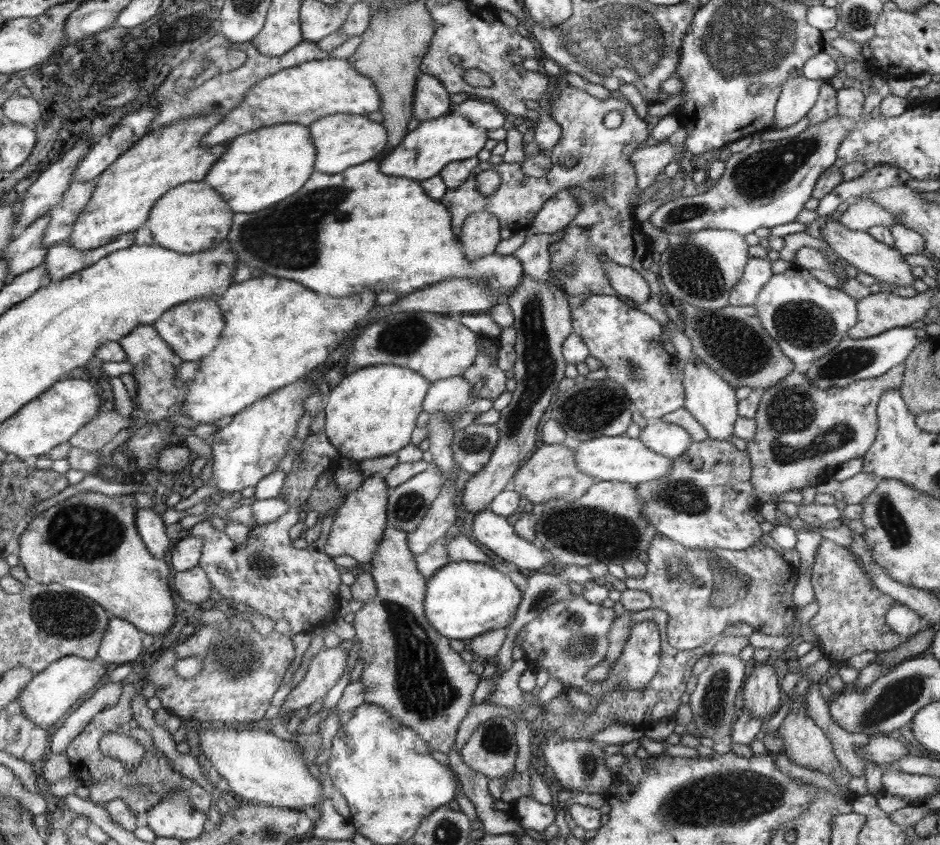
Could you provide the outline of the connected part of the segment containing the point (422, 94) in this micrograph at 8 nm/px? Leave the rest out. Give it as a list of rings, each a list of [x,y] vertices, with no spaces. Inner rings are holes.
[[[428,74],[418,75],[416,98],[413,102],[414,118],[429,121],[446,114],[451,109],[451,96],[440,79]]]

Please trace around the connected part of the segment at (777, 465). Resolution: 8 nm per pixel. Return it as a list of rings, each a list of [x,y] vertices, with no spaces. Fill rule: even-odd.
[[[898,364],[883,376],[858,380],[846,387],[814,387],[802,372],[792,372],[784,381],[774,387],[766,388],[761,395],[761,402],[755,415],[757,432],[753,440],[747,442],[746,450],[752,461],[752,482],[758,490],[758,497],[763,504],[777,504],[782,494],[816,486],[830,478],[840,464],[860,458],[875,443],[880,421],[877,416],[878,403],[885,392],[899,390],[904,383],[904,366]]]

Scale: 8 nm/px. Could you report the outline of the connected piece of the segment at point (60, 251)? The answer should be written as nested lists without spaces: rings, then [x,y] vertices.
[[[128,232],[125,235],[117,236],[113,243],[104,244],[100,248],[90,248],[90,250],[78,250],[68,241],[60,242],[48,247],[46,257],[42,264],[46,266],[46,276],[50,282],[60,282],[68,278],[70,274],[80,272],[88,266],[96,264],[108,254],[117,250],[124,250],[134,244],[136,232]]]

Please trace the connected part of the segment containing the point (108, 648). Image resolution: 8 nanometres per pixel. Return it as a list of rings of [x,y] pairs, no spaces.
[[[111,616],[101,640],[100,658],[104,663],[131,664],[142,652],[142,632],[131,621]]]

